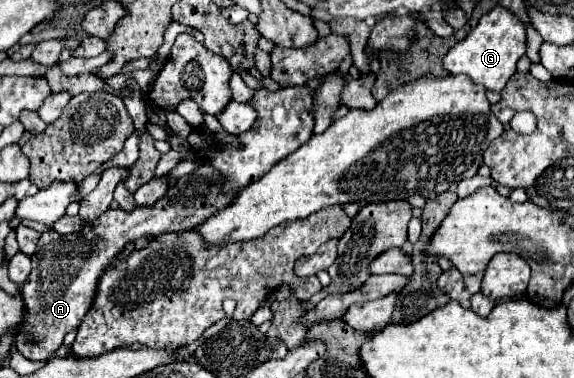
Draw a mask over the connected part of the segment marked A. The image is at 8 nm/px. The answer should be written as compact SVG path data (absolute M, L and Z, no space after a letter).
M205 162L199 164L193 174L171 184L167 194L153 206L137 206L131 212L123 208L107 210L97 220L87 222L81 232L73 234L45 230L37 242L35 254L31 256L33 270L23 284L23 294L29 302L29 326L25 326L25 334L17 338L17 350L33 362L51 358L63 344L63 336L75 330L91 308L97 278L113 256L137 238L151 240L167 232L191 230L197 222L203 222L209 214L213 214L213 210L221 210L221 206L227 206L233 198L235 192L221 194L221 178L217 178L217 170Z

